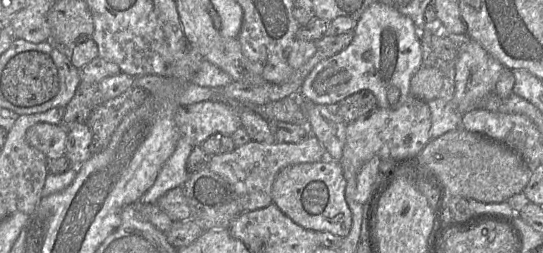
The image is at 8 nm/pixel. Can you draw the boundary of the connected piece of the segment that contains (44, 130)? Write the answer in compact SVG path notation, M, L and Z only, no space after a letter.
M37 123L26 132L26 141L46 158L65 155L67 129L63 125Z

